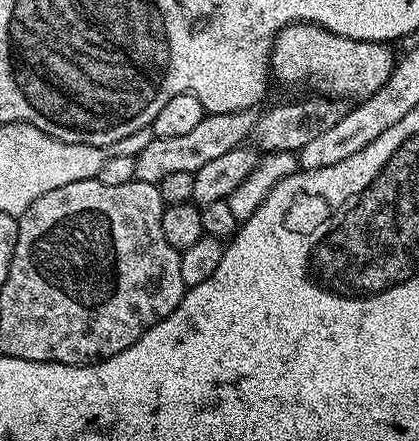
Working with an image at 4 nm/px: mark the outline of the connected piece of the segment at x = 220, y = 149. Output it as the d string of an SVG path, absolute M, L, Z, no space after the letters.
M211 113L203 116L200 123L196 123L196 127L192 127L192 131L188 131L188 135L176 135L175 137L154 137L134 158L135 171L134 176L139 181L147 181L153 185L157 185L159 181L164 179L164 175L172 175L172 171L188 171L193 173L200 167L204 167L204 163L216 159L220 155L224 155L228 151L239 148L243 144L242 133L238 129L234 129L233 120L228 119L225 113Z

